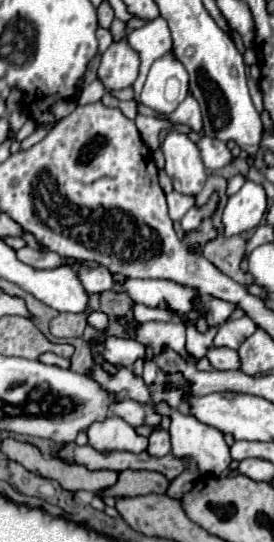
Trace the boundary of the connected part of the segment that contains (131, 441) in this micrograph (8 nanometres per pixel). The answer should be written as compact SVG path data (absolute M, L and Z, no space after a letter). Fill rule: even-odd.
M108 417L106 421L94 423L86 433L88 433L88 445L96 447L98 451L132 451L132 453L142 453L148 447L148 439L136 435L136 431L120 417Z

